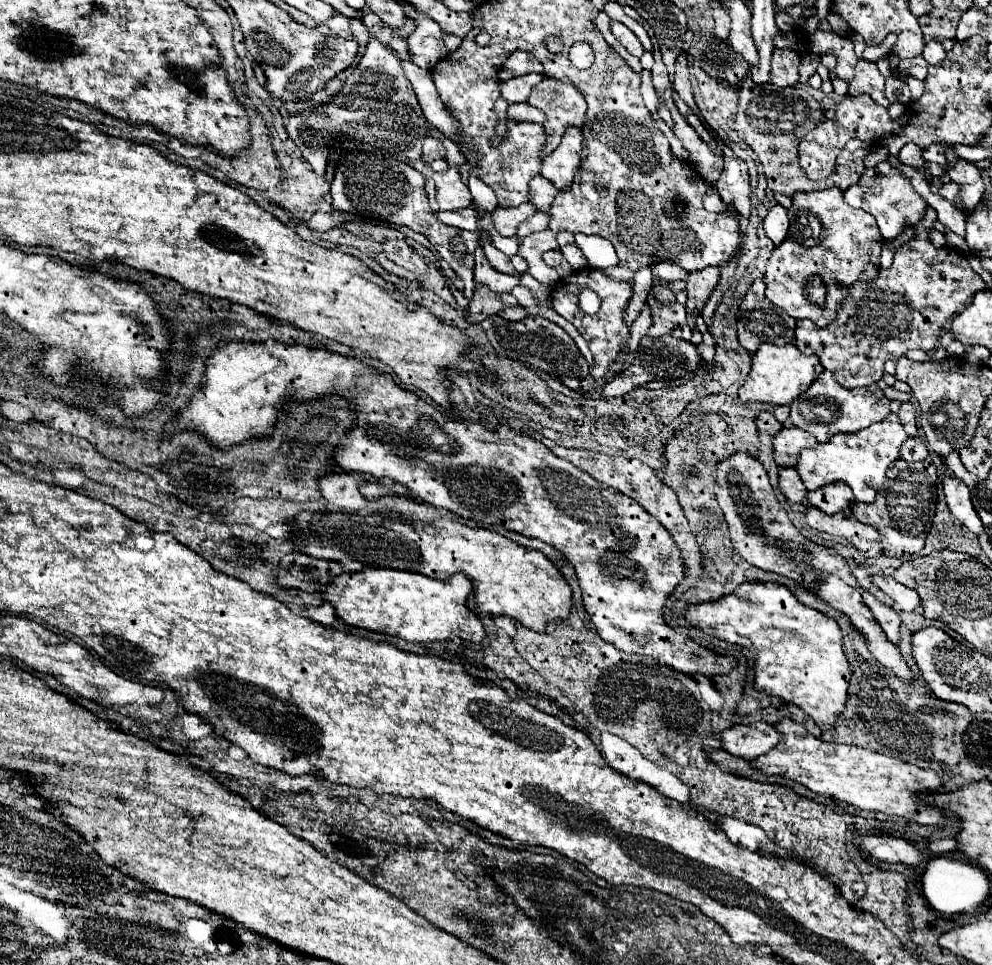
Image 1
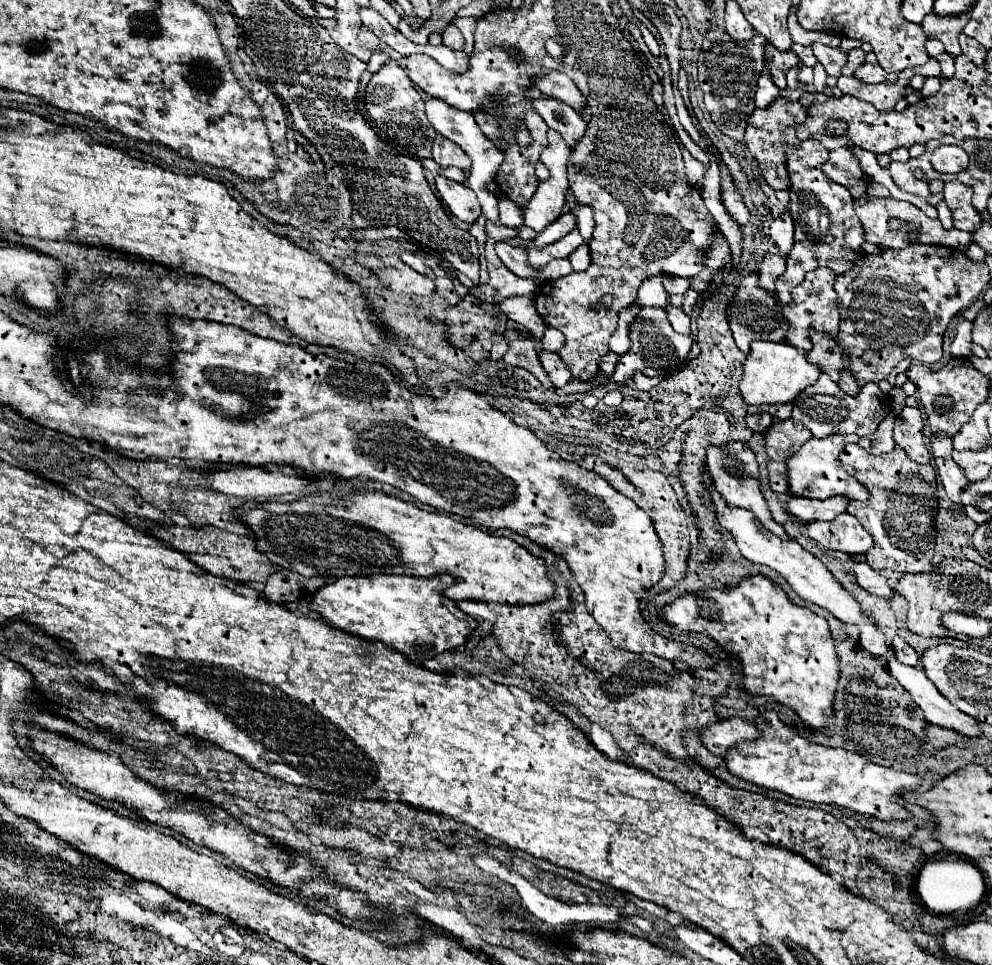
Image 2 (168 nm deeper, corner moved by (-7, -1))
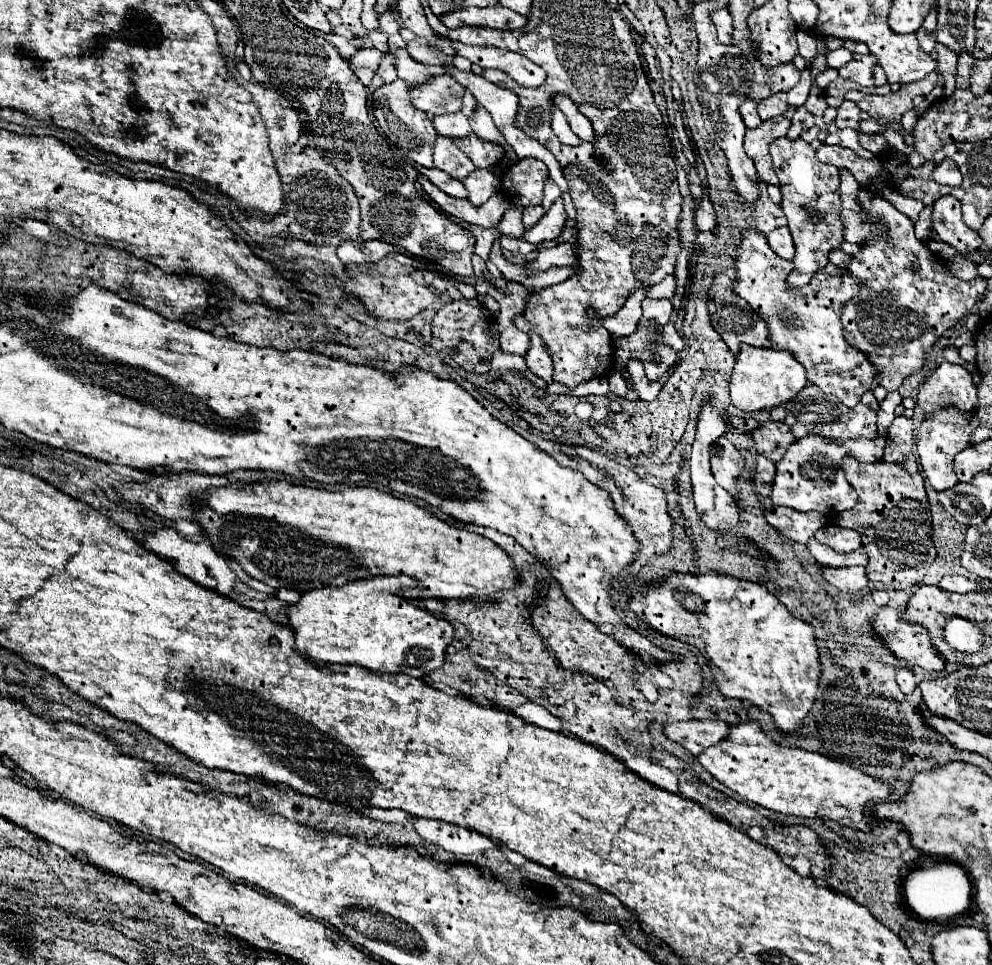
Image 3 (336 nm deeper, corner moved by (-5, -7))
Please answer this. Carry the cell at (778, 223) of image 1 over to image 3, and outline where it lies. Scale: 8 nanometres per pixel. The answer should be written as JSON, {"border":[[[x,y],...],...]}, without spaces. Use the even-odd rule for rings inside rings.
{"border":[[[778,227],[774,229],[768,237],[766,237],[770,249],[780,255],[782,259],[792,259],[794,257],[794,243],[792,243],[792,235],[788,227]]]}

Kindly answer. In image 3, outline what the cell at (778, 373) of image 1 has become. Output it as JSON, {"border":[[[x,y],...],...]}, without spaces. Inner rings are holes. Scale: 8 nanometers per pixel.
{"border":[[[742,345],[740,353],[736,355],[736,365],[730,377],[730,397],[732,403],[742,411],[758,411],[758,409],[770,411],[772,407],[790,401],[806,385],[808,379],[804,367],[788,351]]]}

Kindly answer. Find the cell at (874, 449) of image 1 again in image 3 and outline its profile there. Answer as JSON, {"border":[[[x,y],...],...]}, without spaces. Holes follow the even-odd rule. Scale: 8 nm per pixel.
{"border":[[[806,435],[798,441],[794,441],[784,457],[776,463],[776,479],[774,479],[774,489],[772,489],[772,503],[790,507],[800,512],[816,511],[825,516],[830,514],[848,511],[856,505],[858,497],[852,497],[854,489],[844,477],[842,471],[842,459],[844,457],[854,457],[864,463],[874,463],[882,459],[884,453],[884,439],[870,441],[870,439],[822,439],[818,435]]]}

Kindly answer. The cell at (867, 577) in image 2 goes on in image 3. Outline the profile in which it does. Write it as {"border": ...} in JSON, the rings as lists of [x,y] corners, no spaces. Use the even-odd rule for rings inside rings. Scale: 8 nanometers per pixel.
{"border":[[[824,567],[822,577],[842,593],[858,593],[868,587],[864,567]]]}

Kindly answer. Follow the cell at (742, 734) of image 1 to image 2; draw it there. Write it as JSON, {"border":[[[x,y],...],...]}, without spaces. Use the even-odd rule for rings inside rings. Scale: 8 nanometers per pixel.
{"border":[[[732,717],[732,719],[718,721],[714,725],[708,725],[706,729],[702,729],[700,737],[710,753],[726,757],[728,749],[736,747],[738,743],[756,741],[756,737],[760,737],[760,729],[750,721]]]}

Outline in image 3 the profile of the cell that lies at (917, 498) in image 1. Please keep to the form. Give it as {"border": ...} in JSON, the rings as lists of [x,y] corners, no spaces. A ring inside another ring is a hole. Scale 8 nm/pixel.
{"border":[[[850,457],[844,459],[842,469],[858,493],[858,503],[854,509],[838,515],[838,525],[842,529],[854,529],[862,537],[862,545],[870,557],[866,565],[868,581],[884,583],[890,589],[908,589],[922,583],[934,563],[938,581],[954,573],[966,575],[966,569],[958,563],[966,525],[944,521],[942,527],[934,527],[920,473],[910,475],[896,463],[858,463]]]}

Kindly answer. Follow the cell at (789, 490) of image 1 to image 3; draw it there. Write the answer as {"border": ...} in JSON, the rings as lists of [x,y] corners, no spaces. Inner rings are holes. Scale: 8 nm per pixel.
{"border":[[[756,455],[756,467],[752,471],[752,481],[756,485],[756,493],[760,495],[770,495],[772,491],[772,481],[776,475],[776,467],[770,459],[766,459],[764,455]]]}

